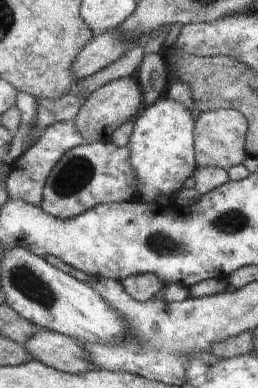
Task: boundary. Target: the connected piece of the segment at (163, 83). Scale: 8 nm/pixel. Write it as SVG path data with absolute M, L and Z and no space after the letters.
M158 53L145 55L135 77L139 82L143 101L146 104L156 103L160 96L165 96L170 86L165 56Z

